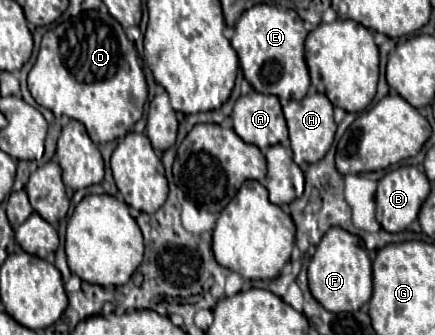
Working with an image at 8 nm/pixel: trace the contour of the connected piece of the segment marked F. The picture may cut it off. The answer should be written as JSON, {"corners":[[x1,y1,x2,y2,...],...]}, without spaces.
{"corners":[[331,227,309,263,309,289,311,295,331,313,357,311,371,299,371,259,363,249,365,243,341,227]]}

